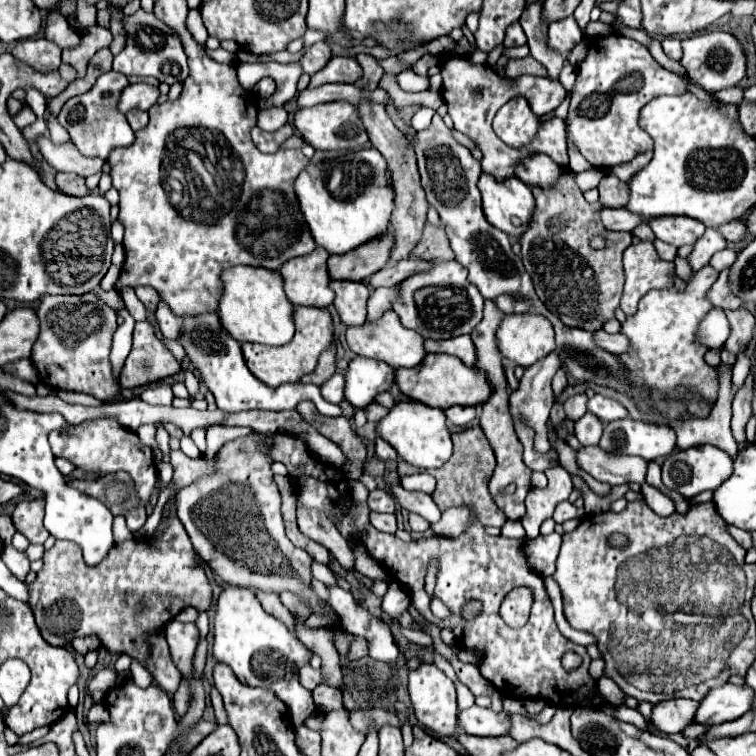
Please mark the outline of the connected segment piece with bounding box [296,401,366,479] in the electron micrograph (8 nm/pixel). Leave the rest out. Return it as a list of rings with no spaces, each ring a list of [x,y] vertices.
[[[302,401],[296,409],[320,434],[344,451],[348,463],[343,470],[350,479],[358,479],[362,475],[362,461],[366,459],[366,445],[352,430],[350,422],[344,416],[331,418],[321,415],[312,401]]]

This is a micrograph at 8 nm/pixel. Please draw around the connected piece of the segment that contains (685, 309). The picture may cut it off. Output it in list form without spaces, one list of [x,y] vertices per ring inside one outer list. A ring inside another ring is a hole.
[[[704,265],[698,271],[692,271],[690,279],[686,281],[686,289],[666,287],[648,291],[638,305],[638,311],[620,325],[622,335],[630,341],[630,353],[616,355],[622,365],[630,369],[630,383],[632,385],[646,385],[646,389],[658,389],[666,393],[666,397],[674,397],[676,387],[692,389],[698,395],[702,395],[702,403],[690,403],[690,415],[704,419],[710,415],[712,407],[706,407],[704,403],[710,399],[710,403],[716,403],[718,399],[718,373],[712,365],[704,361],[704,355],[708,351],[706,345],[702,345],[696,337],[700,321],[708,315],[708,311],[714,309],[714,305],[708,301],[708,291],[718,279],[718,271],[710,265]]]

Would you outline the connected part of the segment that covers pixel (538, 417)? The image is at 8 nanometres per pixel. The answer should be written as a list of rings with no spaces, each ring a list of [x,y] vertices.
[[[554,351],[550,357],[538,361],[534,369],[526,369],[520,379],[520,389],[510,395],[510,413],[512,417],[522,417],[535,431],[534,447],[541,454],[550,450],[551,445],[546,437],[546,419],[554,405],[552,377],[560,369],[558,357]]]

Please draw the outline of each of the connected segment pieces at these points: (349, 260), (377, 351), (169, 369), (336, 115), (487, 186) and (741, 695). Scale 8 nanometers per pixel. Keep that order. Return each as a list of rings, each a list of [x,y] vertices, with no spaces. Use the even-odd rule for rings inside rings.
[[[390,227],[390,231],[384,237],[364,243],[350,253],[330,255],[328,275],[332,279],[364,281],[390,263],[392,245],[394,245],[394,229]]]
[[[392,309],[386,311],[378,321],[368,321],[366,319],[362,325],[348,327],[346,329],[346,343],[356,355],[380,359],[380,361],[388,363],[394,369],[398,369],[398,367],[414,367],[426,355],[424,339],[418,333],[414,333],[410,329],[404,329],[400,319],[398,319],[398,315]]]
[[[148,321],[136,323],[132,351],[124,361],[120,373],[120,387],[134,389],[146,383],[162,381],[182,371],[182,365],[166,349],[166,345],[154,335],[154,329]]]
[[[346,101],[322,103],[314,107],[300,109],[294,115],[294,127],[314,149],[322,151],[340,151],[340,149],[362,149],[370,139],[366,137],[366,127],[358,117],[358,109]]]
[[[482,173],[478,189],[482,193],[482,209],[486,209],[488,223],[518,239],[528,229],[534,209],[530,187],[522,185],[518,177],[510,177],[510,181],[494,181],[494,177]]]
[[[726,683],[718,689],[710,689],[696,709],[694,723],[720,725],[724,721],[734,721],[752,709],[752,697],[754,691],[748,685],[736,687]]]

